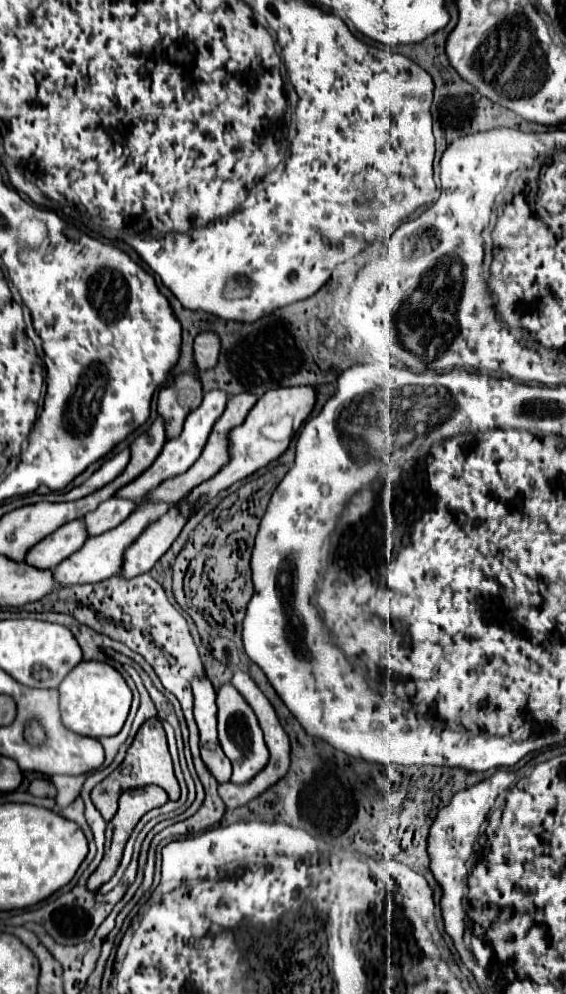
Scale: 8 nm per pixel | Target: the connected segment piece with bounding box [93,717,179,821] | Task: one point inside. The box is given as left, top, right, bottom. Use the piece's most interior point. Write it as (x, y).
(148, 762)

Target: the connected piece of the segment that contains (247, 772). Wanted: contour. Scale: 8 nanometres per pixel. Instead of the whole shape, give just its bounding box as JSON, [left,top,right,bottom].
[217,683,269,785]

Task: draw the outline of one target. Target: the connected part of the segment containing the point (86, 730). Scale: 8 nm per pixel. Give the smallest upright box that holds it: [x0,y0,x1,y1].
[59,661,131,737]

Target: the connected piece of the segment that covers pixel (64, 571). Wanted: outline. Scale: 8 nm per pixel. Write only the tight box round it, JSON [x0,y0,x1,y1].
[53,503,171,587]

